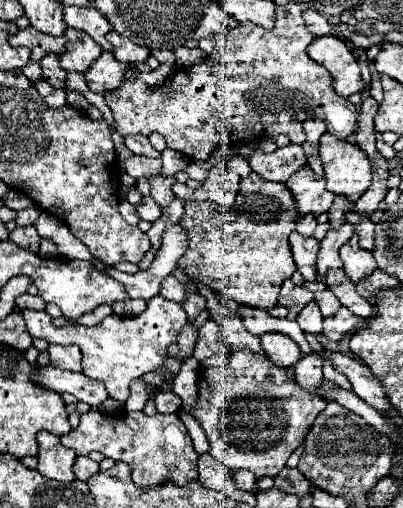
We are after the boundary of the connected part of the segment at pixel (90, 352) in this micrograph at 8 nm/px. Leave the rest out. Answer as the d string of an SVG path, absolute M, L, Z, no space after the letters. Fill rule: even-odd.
M161 295L153 297L147 303L147 309L139 317L109 315L103 319L102 324L93 327L84 325L55 327L53 319L45 311L25 309L20 313L33 337L41 337L49 343L79 345L82 353L82 373L91 379L103 381L109 397L121 403L127 401L129 385L133 379L149 371L163 373L163 365L167 361L167 347L171 343L177 343L179 329L187 325L187 313L183 305L167 301Z

